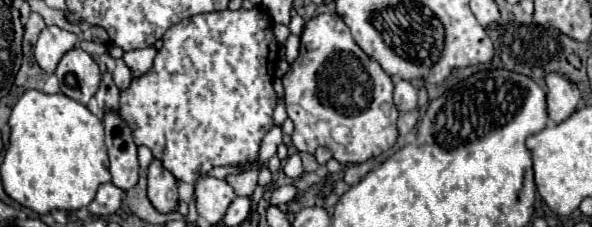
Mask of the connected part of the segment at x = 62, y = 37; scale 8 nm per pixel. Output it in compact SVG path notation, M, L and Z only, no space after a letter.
M46 26L40 36L38 42L34 46L34 56L40 64L42 70L46 72L54 72L60 58L74 48L74 44L78 42L78 36L72 32L66 32L58 26Z

